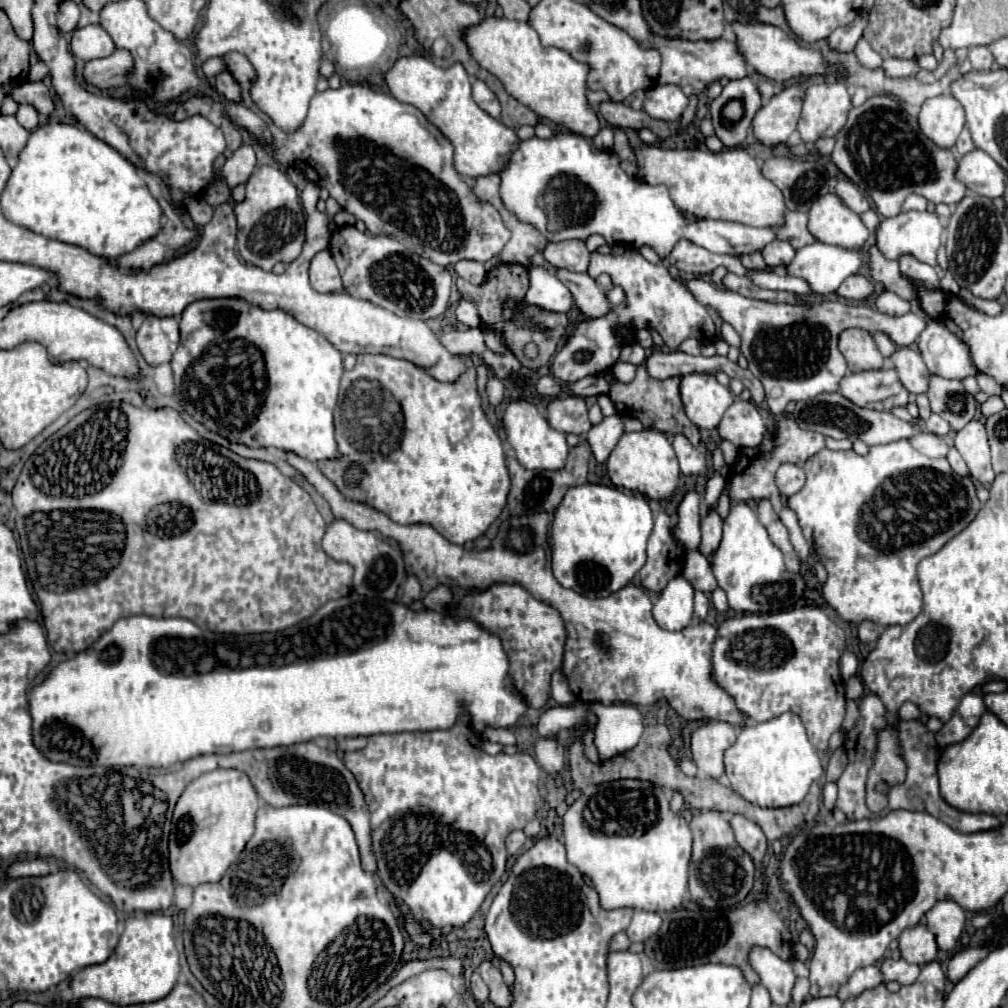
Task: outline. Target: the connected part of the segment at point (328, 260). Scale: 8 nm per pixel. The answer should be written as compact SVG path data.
M322 250L314 256L310 264L310 282L318 292L340 292L342 280L338 274L338 266L328 250Z

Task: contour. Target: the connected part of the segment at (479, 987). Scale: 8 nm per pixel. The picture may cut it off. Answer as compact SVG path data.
M474 972L472 978L470 978L470 992L472 992L474 1000L480 1002L480 1004L482 1004L484 1000L488 1000L488 988L486 988L486 984L484 984L484 980L480 978L478 972Z

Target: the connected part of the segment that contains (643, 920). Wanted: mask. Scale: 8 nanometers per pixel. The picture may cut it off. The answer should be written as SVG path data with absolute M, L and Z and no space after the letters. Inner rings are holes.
M634 910L632 922L628 926L628 938L632 942L646 942L654 932L658 932L662 924L662 918L656 912L646 912L646 910Z

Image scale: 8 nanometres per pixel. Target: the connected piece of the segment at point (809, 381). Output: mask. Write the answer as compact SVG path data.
M700 278L690 280L688 290L698 302L708 304L718 316L740 334L740 352L748 360L748 370L764 384L766 402L774 416L784 414L790 400L808 400L822 392L838 392L842 376L848 374L846 360L838 350L838 336L846 328L864 328L868 332L886 332L898 346L912 346L926 322L908 312L902 316L882 314L862 304L844 304L840 300L824 300L820 304L782 304L746 298L736 292L722 292Z

